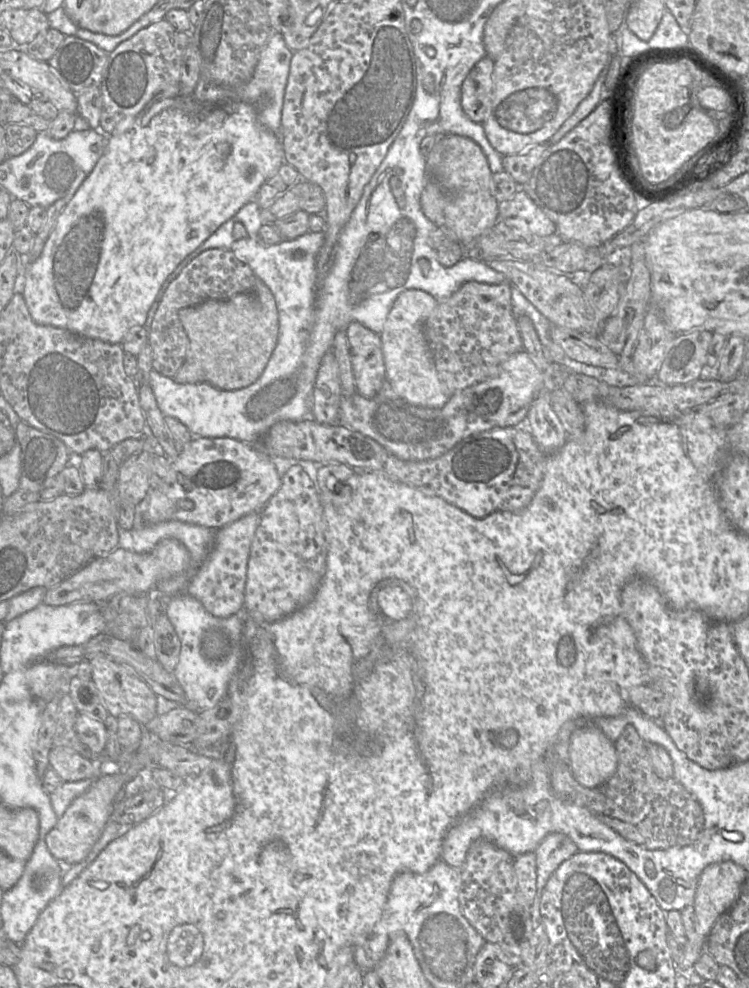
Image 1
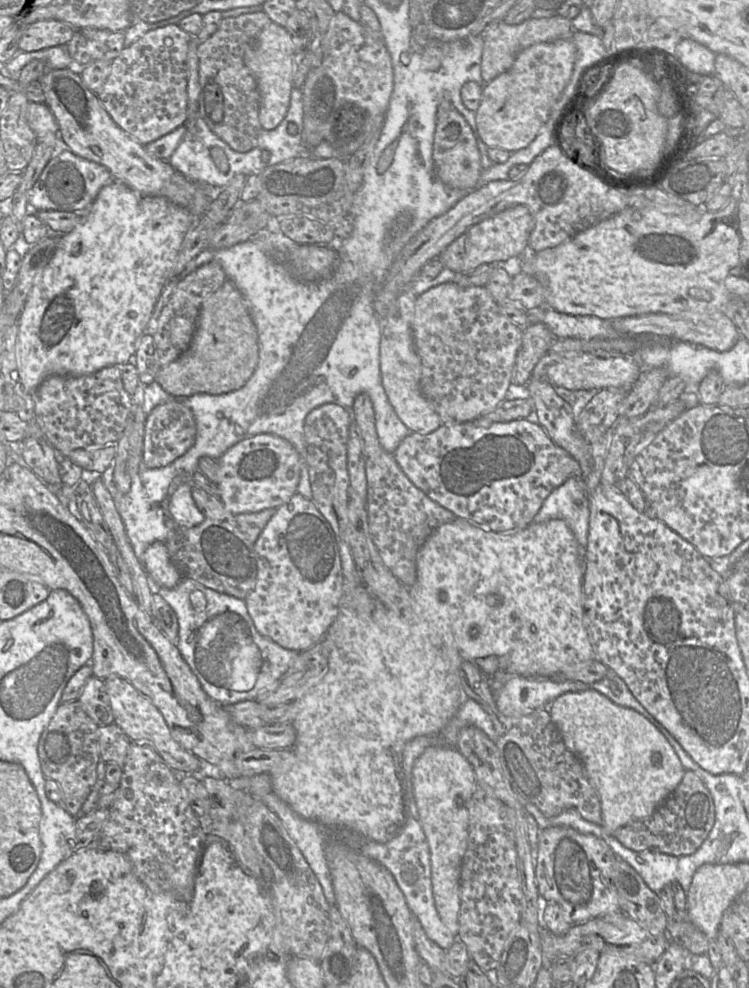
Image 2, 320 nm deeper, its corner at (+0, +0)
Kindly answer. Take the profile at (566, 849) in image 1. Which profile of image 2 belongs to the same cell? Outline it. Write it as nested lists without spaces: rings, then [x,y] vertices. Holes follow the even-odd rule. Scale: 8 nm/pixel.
[[[519,796],[518,798],[525,806],[526,811],[534,817],[540,829],[558,826],[570,827],[579,833],[590,834],[595,837],[602,838],[602,827],[600,825],[588,822],[575,809],[567,809],[555,817],[546,818],[535,805],[525,802]]]

